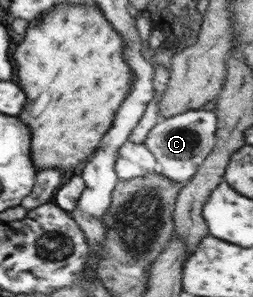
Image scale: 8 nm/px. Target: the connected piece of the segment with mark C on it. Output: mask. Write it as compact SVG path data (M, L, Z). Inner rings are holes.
M204 108L188 110L186 113L160 119L143 142L155 155L160 175L182 185L190 182L206 156L215 148L218 122L216 112Z

